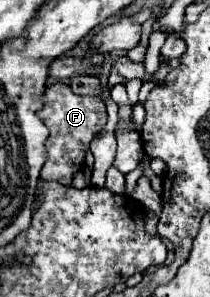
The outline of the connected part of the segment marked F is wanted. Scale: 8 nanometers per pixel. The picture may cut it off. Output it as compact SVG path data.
M65 83L49 85L43 95L43 103L45 103L45 107L39 111L39 117L43 119L43 123L47 123L51 133L49 133L49 139L45 141L49 157L41 169L41 179L71 185L73 175L81 169L87 145L107 123L105 103L97 97L75 95L71 91L71 87Z

